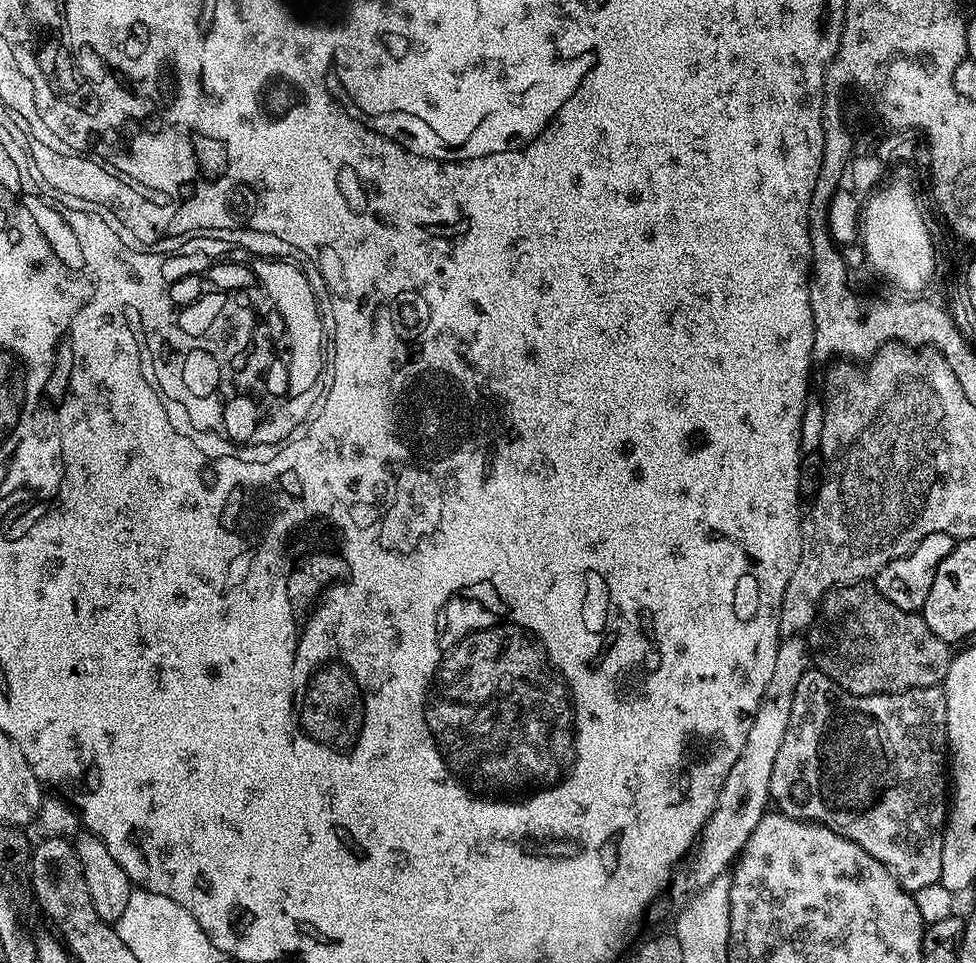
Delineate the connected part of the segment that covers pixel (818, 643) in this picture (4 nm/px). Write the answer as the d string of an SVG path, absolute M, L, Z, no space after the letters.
M861 582L833 588L824 595L816 609L816 618L806 632L807 646L815 667L838 686L852 694L869 696L882 692L905 692L906 689L935 688L943 685L954 657L953 649L930 626L920 612L898 610L894 602L886 602L875 583Z

